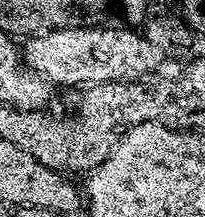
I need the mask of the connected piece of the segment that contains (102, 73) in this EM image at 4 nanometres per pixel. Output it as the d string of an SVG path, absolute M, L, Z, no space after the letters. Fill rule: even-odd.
M80 25L78 27L57 27L35 33L30 36L27 44L22 44L23 62L43 76L48 83L63 87L79 87L101 82L129 82L150 76L160 70L159 47L151 39L130 31L127 27L91 27L95 25Z

